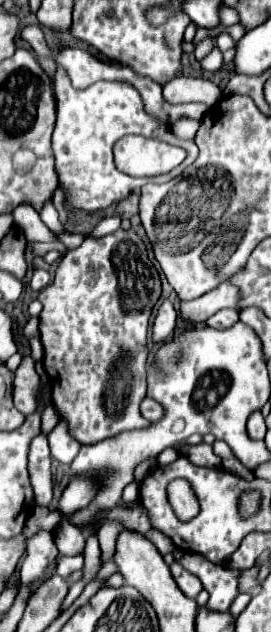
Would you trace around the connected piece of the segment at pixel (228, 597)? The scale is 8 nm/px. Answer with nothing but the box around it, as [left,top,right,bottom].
[180,552,240,612]

